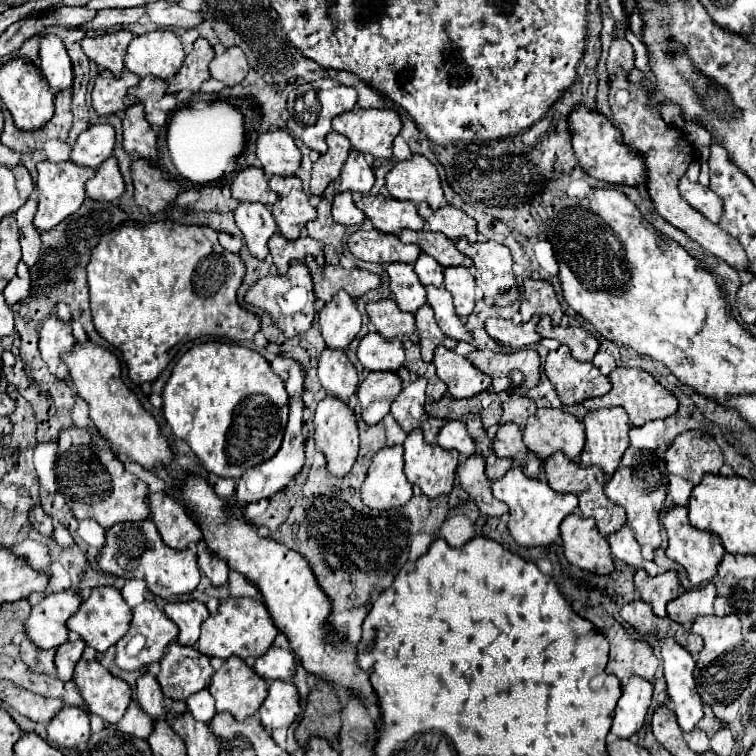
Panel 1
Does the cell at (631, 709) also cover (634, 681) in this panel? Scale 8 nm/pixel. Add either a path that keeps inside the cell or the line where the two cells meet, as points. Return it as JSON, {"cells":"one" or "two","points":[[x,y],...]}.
{"cells":"one","points":[[633,695]]}

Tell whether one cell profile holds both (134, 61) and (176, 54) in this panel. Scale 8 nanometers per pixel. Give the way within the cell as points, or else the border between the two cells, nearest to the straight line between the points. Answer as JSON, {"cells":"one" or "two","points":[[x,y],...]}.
{"cells":"one","points":[[155,52]]}

